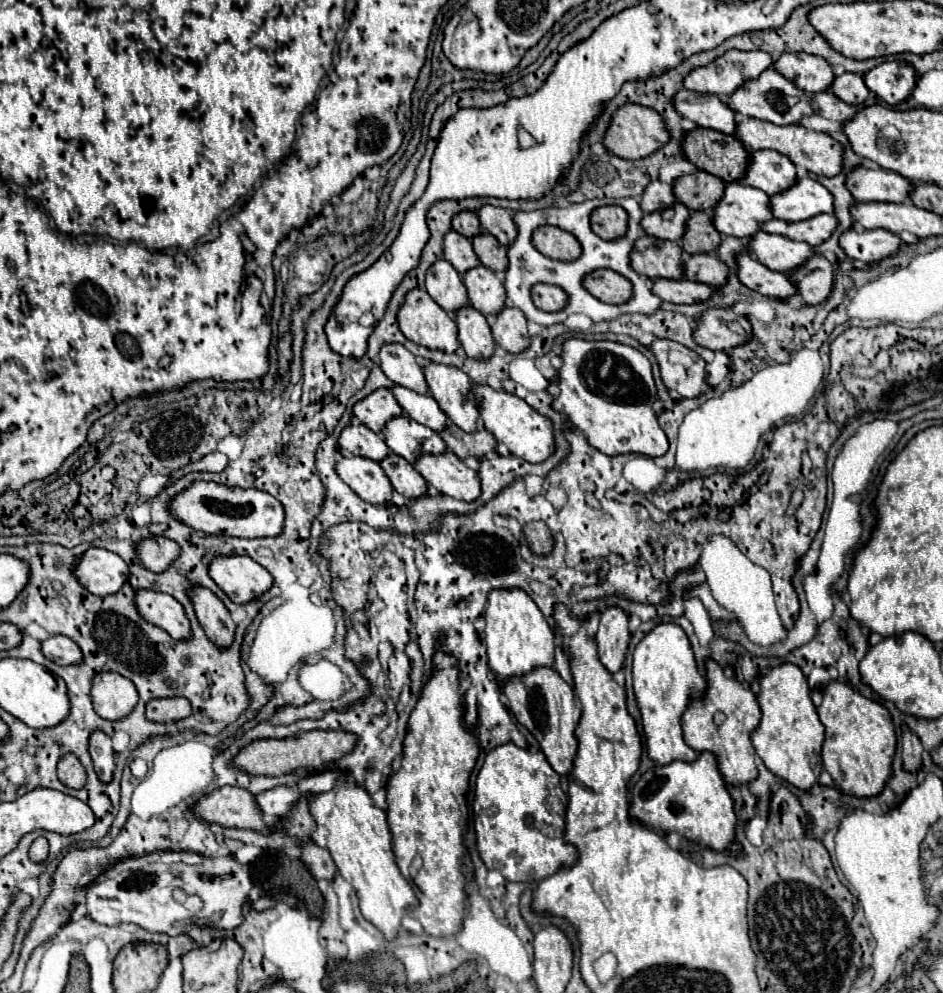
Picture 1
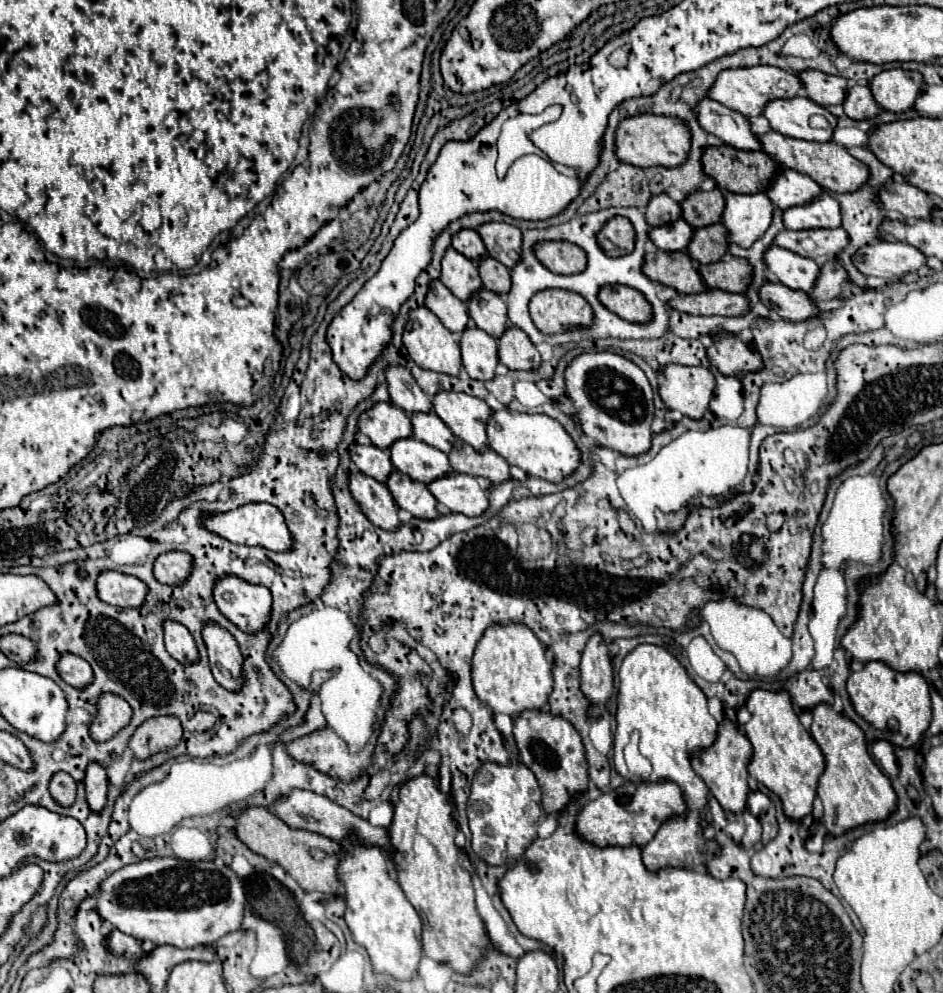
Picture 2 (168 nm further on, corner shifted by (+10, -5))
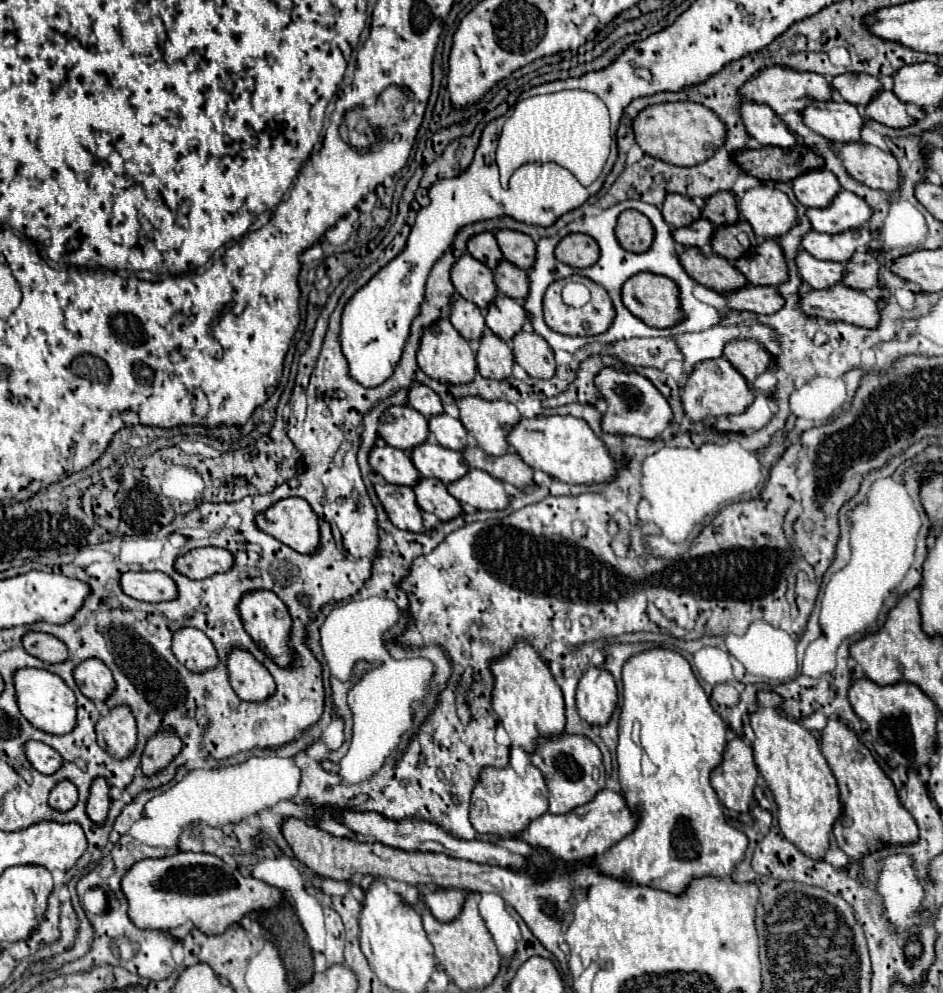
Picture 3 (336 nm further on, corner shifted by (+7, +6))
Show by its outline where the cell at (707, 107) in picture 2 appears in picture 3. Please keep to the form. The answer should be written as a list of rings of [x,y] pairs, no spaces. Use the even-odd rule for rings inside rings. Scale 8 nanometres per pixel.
[[[743,103],[741,107],[743,123],[751,137],[755,137],[761,145],[789,149],[797,145],[795,133],[777,117],[777,113],[769,105]]]

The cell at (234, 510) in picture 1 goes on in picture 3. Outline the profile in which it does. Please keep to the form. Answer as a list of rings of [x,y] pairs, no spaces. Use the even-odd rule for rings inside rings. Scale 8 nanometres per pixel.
[[[301,497],[277,501],[265,513],[257,515],[257,525],[267,535],[279,539],[303,555],[311,555],[319,549],[321,533],[317,515]]]

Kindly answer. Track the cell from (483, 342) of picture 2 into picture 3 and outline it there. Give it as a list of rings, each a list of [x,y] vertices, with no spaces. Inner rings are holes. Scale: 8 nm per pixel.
[[[485,333],[477,351],[477,367],[481,377],[493,381],[505,381],[511,377],[515,357],[511,343],[505,343],[493,333]]]

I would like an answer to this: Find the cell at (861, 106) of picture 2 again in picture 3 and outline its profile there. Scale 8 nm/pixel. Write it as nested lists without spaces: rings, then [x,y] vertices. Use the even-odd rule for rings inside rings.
[[[881,91],[865,107],[865,115],[869,119],[875,119],[893,129],[903,129],[903,127],[915,125],[915,119],[905,111],[905,103],[901,103],[893,91]]]

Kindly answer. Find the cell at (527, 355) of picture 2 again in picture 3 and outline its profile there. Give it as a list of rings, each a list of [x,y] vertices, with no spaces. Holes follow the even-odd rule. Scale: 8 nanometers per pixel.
[[[521,331],[513,337],[515,361],[535,379],[551,379],[555,375],[555,357],[545,339],[537,333]]]

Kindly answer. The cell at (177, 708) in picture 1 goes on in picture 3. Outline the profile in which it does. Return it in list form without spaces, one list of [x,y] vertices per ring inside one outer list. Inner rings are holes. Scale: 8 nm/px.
[[[159,731],[155,733],[145,751],[143,751],[143,759],[141,759],[141,771],[143,775],[151,777],[157,775],[159,771],[163,771],[177,755],[181,753],[181,739],[169,731]]]

